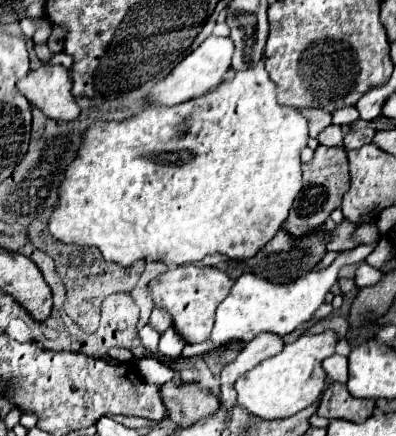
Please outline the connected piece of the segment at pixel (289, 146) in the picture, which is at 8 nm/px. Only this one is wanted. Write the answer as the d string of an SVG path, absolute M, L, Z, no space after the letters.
M260 62L250 70L234 72L234 76L222 82L222 86L206 92L200 98L170 108L148 106L140 114L120 122L104 122L104 120L94 122L94 126L90 126L90 130L86 130L86 134L82 136L82 146L78 148L74 162L66 166L64 184L60 182L60 202L50 216L48 230L56 240L64 244L96 246L102 252L104 260L118 262L122 266L130 266L140 258L150 258L150 260L176 264L176 266L198 262L210 254L226 254L230 260L240 260L240 262L254 258L254 254L258 254L258 250L262 250L262 246L266 246L266 242L270 242L270 238L274 238L274 234L282 228L282 222L288 218L296 194L302 190L300 150L306 146L308 137L308 122L304 120L304 116L300 116L296 108L280 106L276 102L276 86L274 82L270 82L264 64Z

